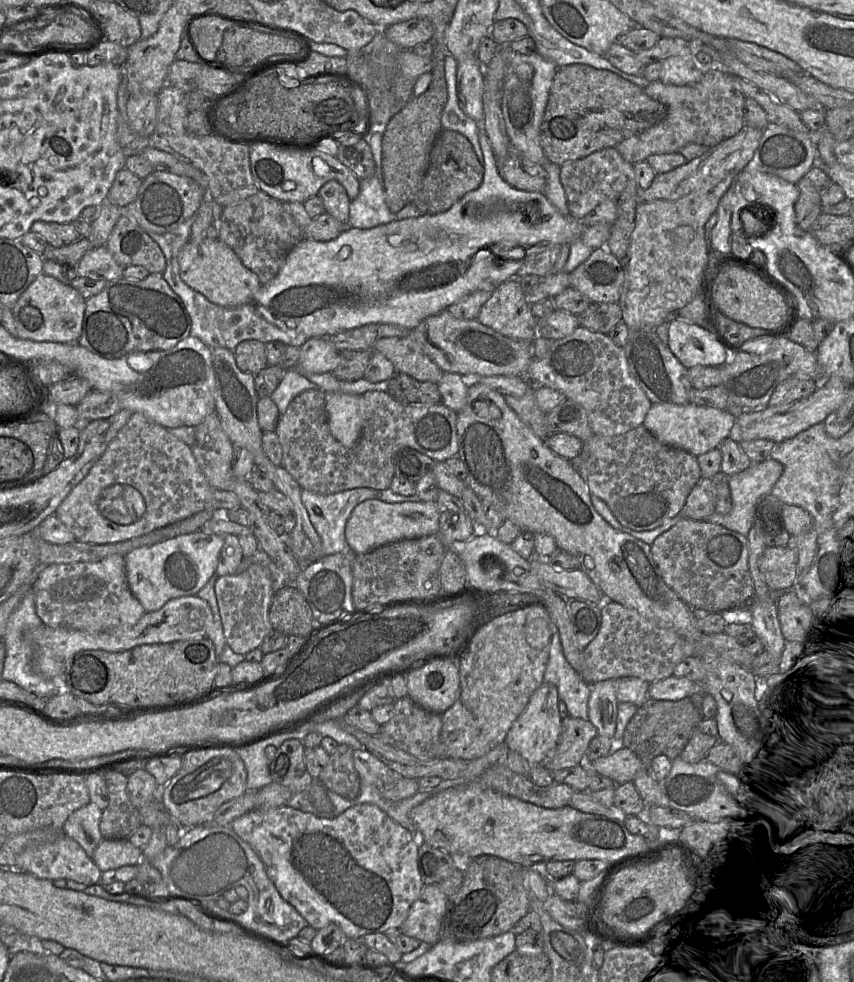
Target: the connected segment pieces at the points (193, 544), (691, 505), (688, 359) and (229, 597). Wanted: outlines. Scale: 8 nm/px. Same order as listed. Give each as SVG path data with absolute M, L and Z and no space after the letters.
M196 531L152 546L133 549L124 555L132 594L142 604L145 612L157 611L173 598L197 594L215 574L223 544L224 538L220 535Z
M701 477L689 493L682 509L683 518L707 521L715 512L717 501L717 484L715 479Z
M673 321L668 328L668 347L687 369L696 366L722 367L730 353L712 332L688 321Z
M253 564L243 572L218 576L215 593L224 636L232 651L245 655L260 647L264 638L273 629L269 620L269 610L274 591L269 569L259 564Z

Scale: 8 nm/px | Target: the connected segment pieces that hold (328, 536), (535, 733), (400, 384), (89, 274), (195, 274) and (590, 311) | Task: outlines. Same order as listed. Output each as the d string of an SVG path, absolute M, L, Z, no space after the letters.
M354 488L327 495L317 494L306 489L302 489L301 500L309 514L309 519L313 527L322 540L323 556L342 551L349 551L350 547L345 538L346 524L355 507L368 499L377 499L388 503L418 502L421 500L416 494L403 496L394 493L390 488L385 490Z
M543 683L530 697L530 700L510 728L504 744L508 750L515 751L531 765L544 763L558 744L562 720L559 715L558 690L554 685Z
M396 372L388 380L387 392L403 405L441 403L441 394L436 383L419 381L403 372Z
M106 246L88 251L72 269L72 277L111 282L123 278L124 267L120 265Z
M219 239L188 241L179 254L181 279L211 303L221 307L250 304L261 284L256 274L246 268L235 252Z
M618 302L592 303L577 317L579 326L592 332L607 334L622 321L622 312Z

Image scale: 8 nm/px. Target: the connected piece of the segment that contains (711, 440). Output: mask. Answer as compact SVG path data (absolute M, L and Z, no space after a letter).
M691 403L685 405L652 404L642 425L661 443L699 457L718 449L725 439L732 436L736 419L727 411Z

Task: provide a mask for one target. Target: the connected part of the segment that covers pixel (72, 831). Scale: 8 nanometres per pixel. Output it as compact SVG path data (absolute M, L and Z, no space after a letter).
M90 802L74 811L62 827L63 834L76 841L89 856L104 839L100 832L102 813L103 810Z

